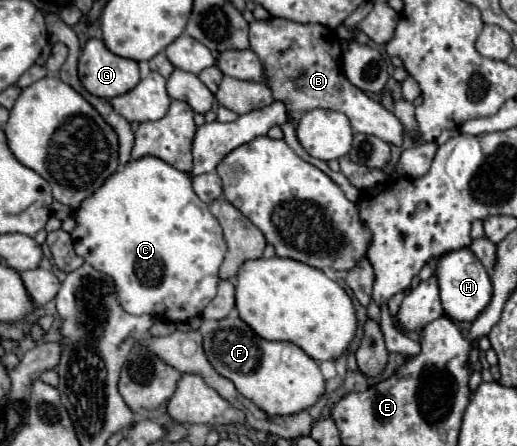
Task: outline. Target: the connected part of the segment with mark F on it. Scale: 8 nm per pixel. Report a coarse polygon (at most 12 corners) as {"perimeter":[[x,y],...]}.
{"perimeter":[[238,315],[204,321],[212,367],[266,413],[324,393],[312,357]]}

